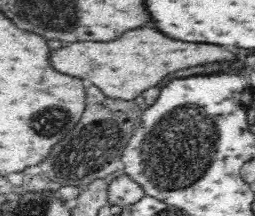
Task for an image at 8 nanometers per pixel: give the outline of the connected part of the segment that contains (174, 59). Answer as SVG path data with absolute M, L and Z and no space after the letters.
M134 29L126 31L118 39L110 43L70 43L68 47L60 47L50 53L50 63L56 71L88 79L92 85L96 85L106 97L121 99L122 101L133 101L142 91L156 87L166 75L196 67L204 63L234 63L236 55L230 53L224 47L208 45L208 43L182 43L164 37L156 29Z

